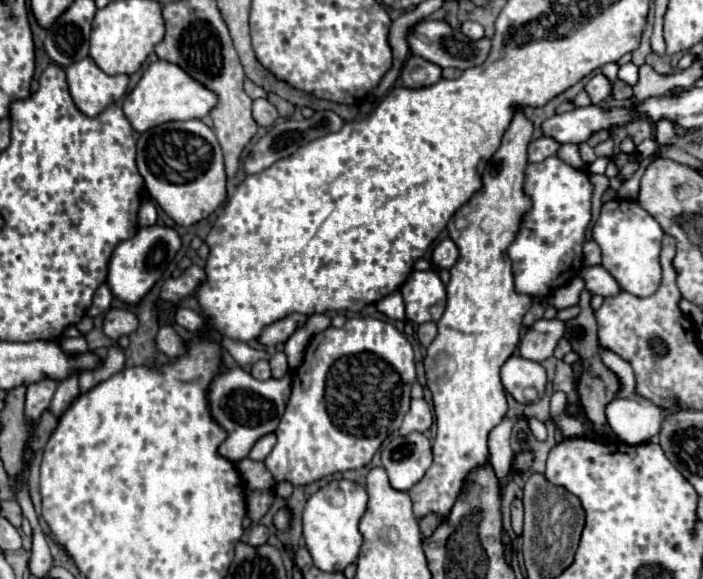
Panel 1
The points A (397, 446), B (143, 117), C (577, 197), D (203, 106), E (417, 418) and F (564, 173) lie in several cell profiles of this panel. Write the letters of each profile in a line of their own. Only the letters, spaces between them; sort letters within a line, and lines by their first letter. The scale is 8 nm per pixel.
A
B D
C F
E

